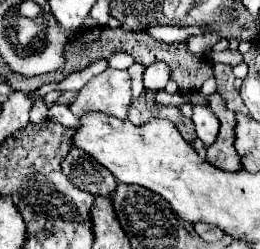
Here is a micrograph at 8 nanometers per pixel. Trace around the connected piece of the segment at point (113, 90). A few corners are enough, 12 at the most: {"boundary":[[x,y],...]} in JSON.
{"boundary":[[126,70],[94,76],[70,104],[76,118],[102,112],[126,120]]}

